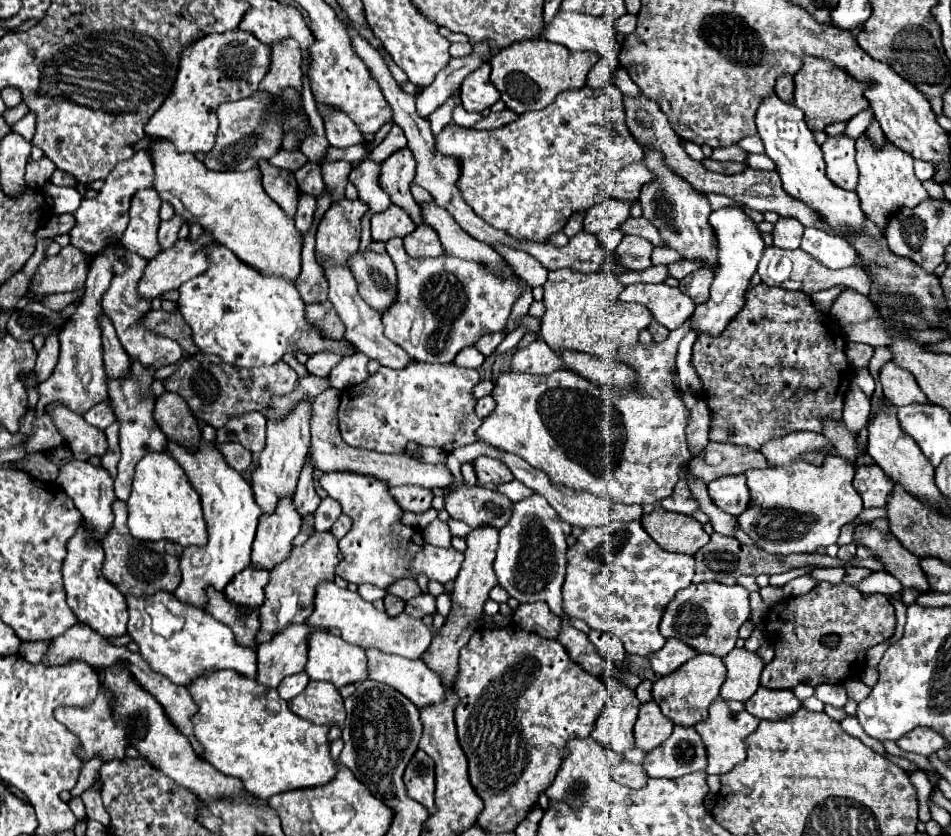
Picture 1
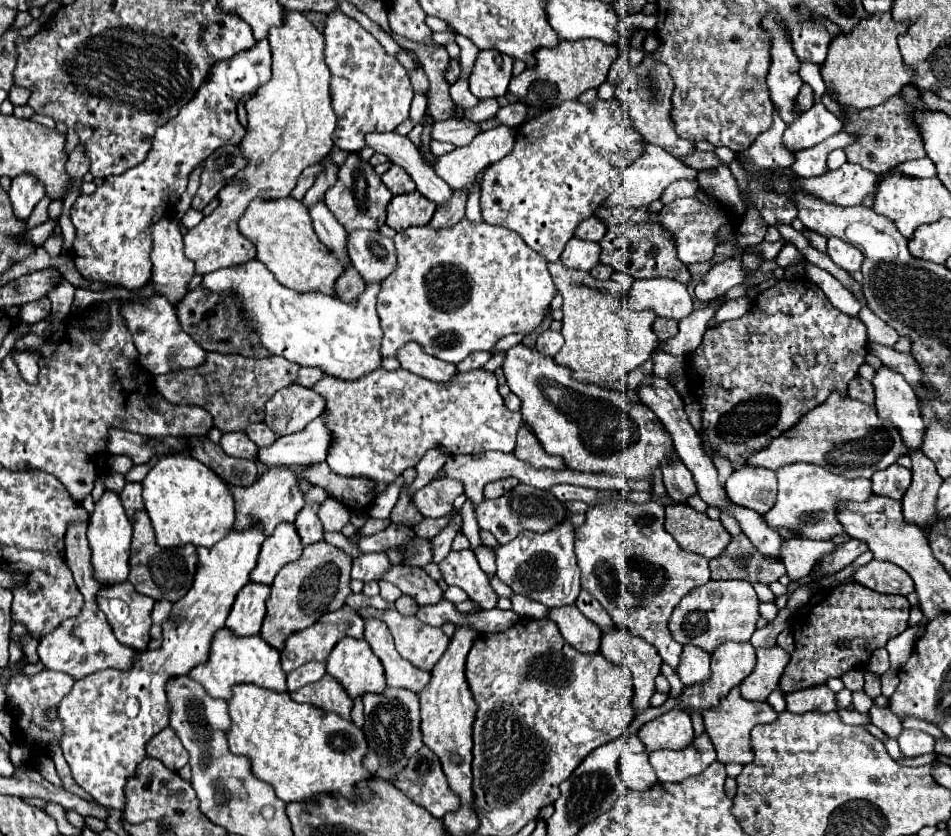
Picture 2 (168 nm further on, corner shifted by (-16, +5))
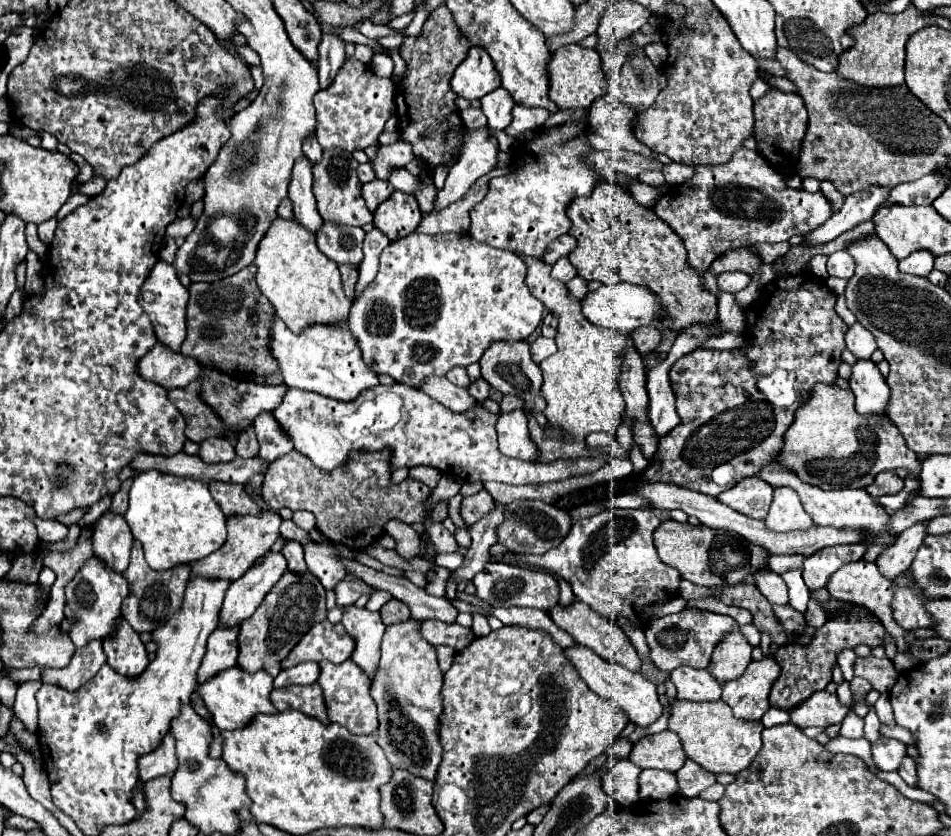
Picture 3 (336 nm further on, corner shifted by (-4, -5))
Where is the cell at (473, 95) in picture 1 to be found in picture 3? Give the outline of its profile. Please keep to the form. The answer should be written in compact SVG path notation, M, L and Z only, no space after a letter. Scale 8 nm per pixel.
M470 47L466 59L456 67L452 77L452 89L456 95L472 101L482 99L490 91L500 87L500 75L492 57L482 47Z

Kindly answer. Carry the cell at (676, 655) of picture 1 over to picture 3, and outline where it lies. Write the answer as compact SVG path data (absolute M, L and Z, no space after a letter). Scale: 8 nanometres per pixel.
M678 667L670 673L670 679L678 691L678 699L686 701L718 701L722 695L720 683L708 673L692 667Z

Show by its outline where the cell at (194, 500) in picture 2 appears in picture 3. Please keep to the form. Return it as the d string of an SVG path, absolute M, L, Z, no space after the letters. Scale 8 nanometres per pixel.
M156 469L138 473L132 481L130 507L124 519L134 539L142 543L146 563L154 571L198 561L218 551L226 541L226 517L212 499L208 485Z

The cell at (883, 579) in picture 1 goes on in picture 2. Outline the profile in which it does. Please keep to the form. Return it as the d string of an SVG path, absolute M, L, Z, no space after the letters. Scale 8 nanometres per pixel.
M872 559L868 565L854 573L854 581L876 591L876 593L898 593L908 595L914 591L912 577L898 565L888 561Z

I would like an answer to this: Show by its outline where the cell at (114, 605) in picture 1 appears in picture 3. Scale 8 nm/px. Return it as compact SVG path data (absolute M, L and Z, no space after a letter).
M122 619L116 627L116 637L104 641L104 653L106 663L120 675L126 677L138 677L148 667L148 653L144 649L144 643L140 641L140 635L128 627L128 623Z

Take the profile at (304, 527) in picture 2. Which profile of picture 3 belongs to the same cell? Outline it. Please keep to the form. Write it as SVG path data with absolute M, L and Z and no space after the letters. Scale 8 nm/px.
M288 541L282 549L282 555L288 561L288 571L292 573L304 573L306 571L306 563L304 563L304 553L302 553L302 545L296 541Z

